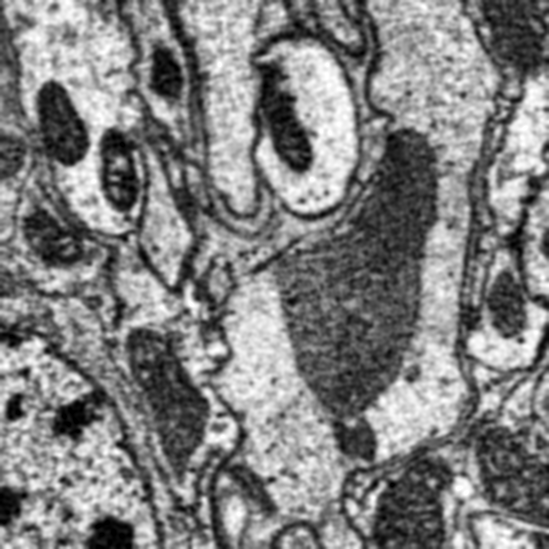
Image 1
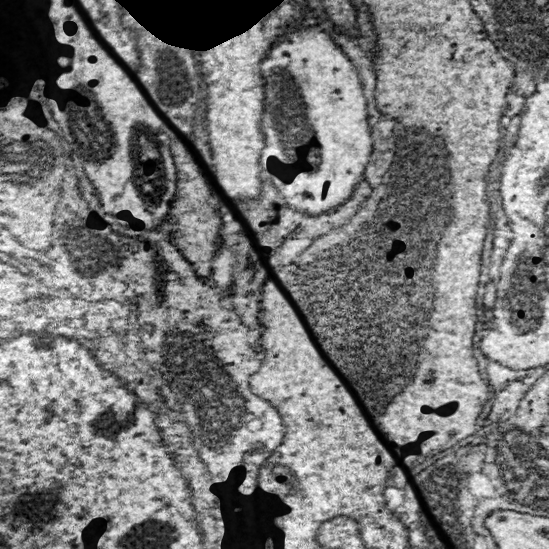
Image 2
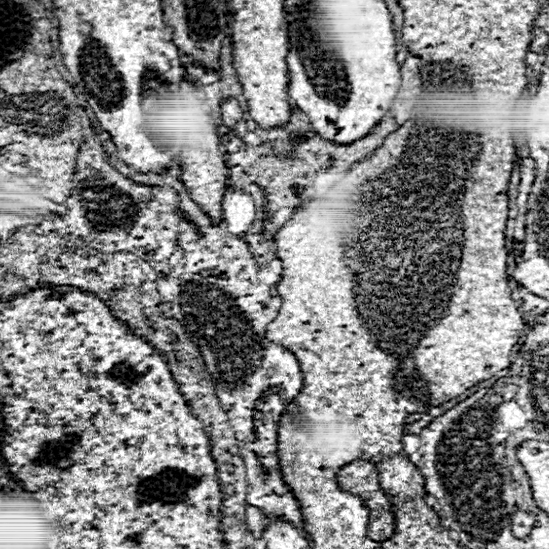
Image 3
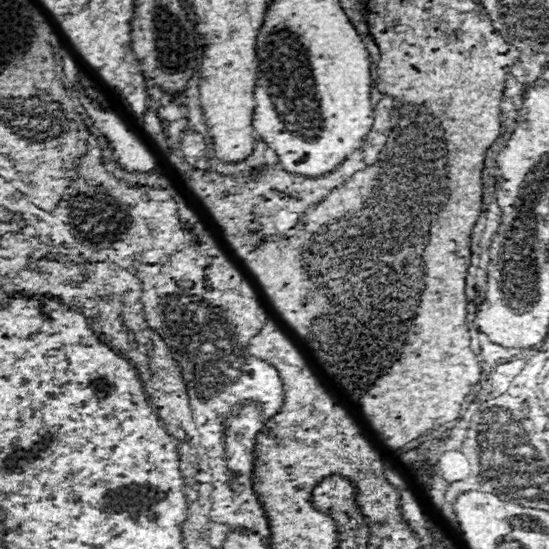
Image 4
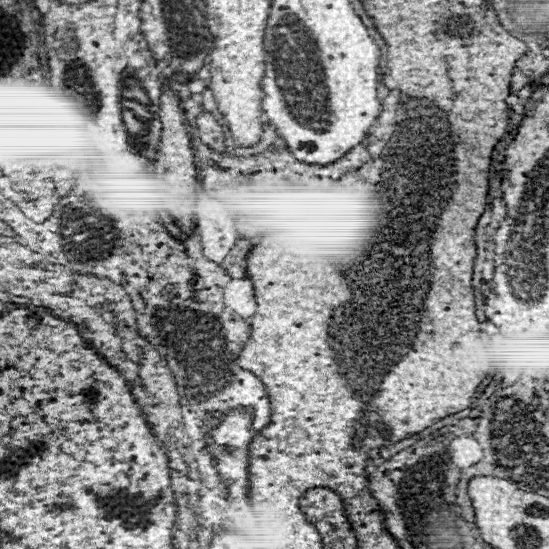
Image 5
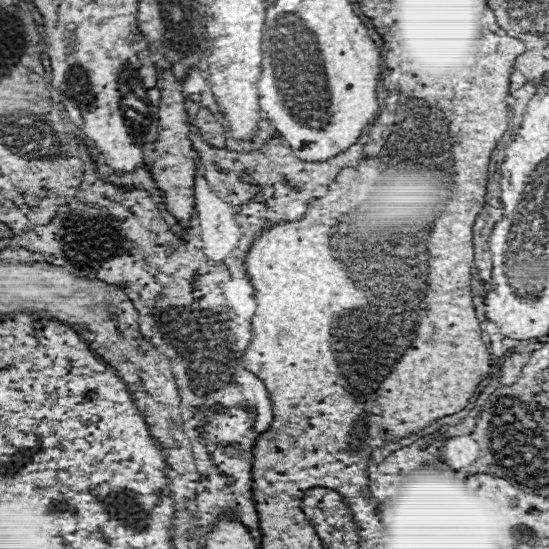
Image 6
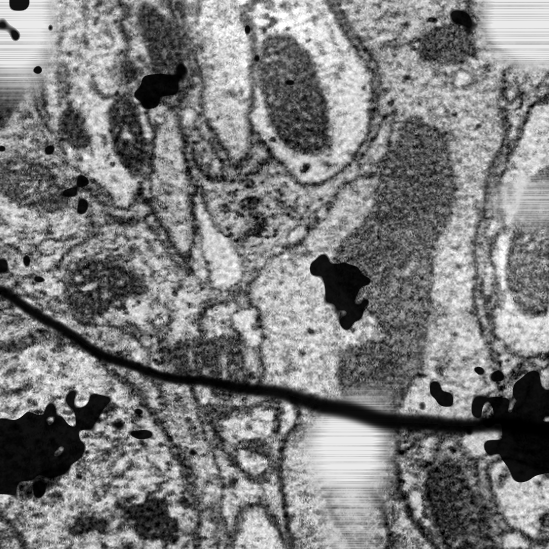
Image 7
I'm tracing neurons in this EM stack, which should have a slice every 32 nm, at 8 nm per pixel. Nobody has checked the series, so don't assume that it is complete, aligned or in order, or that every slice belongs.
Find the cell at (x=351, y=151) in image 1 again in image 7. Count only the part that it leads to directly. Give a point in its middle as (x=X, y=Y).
(x=314, y=97)

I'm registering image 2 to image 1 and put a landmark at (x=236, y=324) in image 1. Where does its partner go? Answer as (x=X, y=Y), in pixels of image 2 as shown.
(x=270, y=319)

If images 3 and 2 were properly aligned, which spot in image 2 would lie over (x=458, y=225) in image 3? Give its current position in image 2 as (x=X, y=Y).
(x=427, y=291)

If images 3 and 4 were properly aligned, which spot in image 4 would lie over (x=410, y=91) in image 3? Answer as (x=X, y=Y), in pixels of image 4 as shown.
(x=383, y=131)

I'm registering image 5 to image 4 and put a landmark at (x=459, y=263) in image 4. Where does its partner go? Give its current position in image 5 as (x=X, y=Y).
(x=468, y=256)

